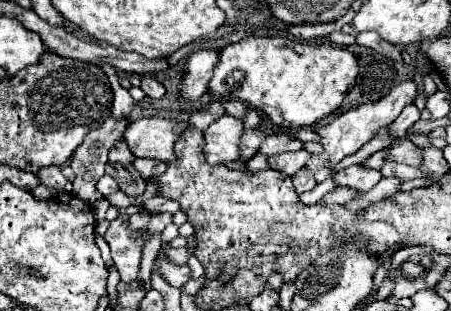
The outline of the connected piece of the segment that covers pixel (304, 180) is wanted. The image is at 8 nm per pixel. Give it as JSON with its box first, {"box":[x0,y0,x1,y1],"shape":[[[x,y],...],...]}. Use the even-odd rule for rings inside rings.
{"box":[293,168,315,194],"shape":[[[301,168],[301,172],[297,172],[295,176],[293,176],[293,186],[297,188],[297,192],[301,194],[301,192],[309,192],[309,190],[313,190],[315,188],[315,178],[313,178],[313,174],[307,170],[307,168]]]}

